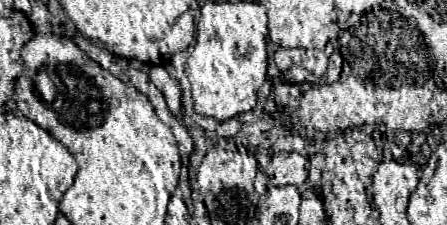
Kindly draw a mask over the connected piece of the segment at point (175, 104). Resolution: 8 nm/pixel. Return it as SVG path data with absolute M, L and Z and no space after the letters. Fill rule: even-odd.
M161 65L153 67L153 69L149 71L149 79L151 79L151 83L163 93L169 111L175 113L175 115L179 115L179 111L181 111L181 91L179 91L177 81L167 73L167 69L161 67Z

